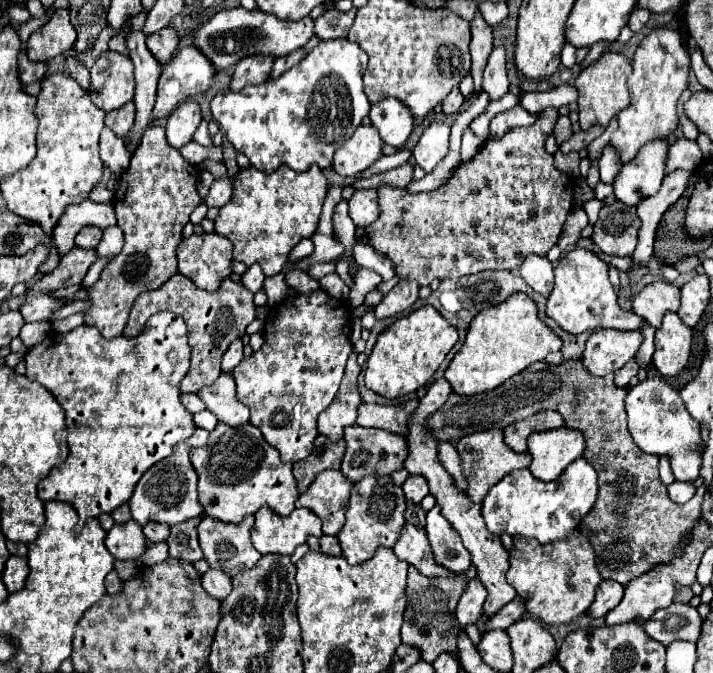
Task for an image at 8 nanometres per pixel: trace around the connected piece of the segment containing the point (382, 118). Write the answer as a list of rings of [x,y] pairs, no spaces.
[[[385,98],[373,104],[369,118],[371,118],[371,124],[377,128],[381,140],[395,148],[407,142],[415,126],[415,116],[411,114],[411,110],[393,98]]]

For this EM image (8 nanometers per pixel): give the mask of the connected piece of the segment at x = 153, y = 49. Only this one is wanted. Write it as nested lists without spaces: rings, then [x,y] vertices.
[[[167,26],[167,28],[163,28],[161,32],[155,32],[153,36],[149,36],[149,38],[145,40],[145,44],[147,44],[149,52],[157,58],[157,62],[159,62],[159,64],[165,64],[167,60],[171,60],[173,52],[177,50],[179,38],[177,38],[175,30]]]

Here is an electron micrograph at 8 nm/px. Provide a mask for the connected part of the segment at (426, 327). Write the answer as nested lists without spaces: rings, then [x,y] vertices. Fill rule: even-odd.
[[[421,306],[419,310],[395,320],[383,334],[379,334],[367,362],[365,386],[385,398],[407,396],[431,380],[455,342],[457,330],[433,306]]]

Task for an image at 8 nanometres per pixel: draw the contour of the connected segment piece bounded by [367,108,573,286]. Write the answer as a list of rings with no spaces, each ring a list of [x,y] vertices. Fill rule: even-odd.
[[[547,108],[533,126],[513,128],[503,138],[489,138],[471,160],[457,166],[451,180],[439,190],[413,194],[407,188],[381,184],[377,188],[381,216],[367,228],[371,246],[393,260],[401,278],[413,278],[419,286],[483,270],[515,270],[529,254],[545,256],[557,244],[565,218],[573,210],[573,178],[561,174],[545,150],[545,138],[553,132],[555,120],[557,110]]]

